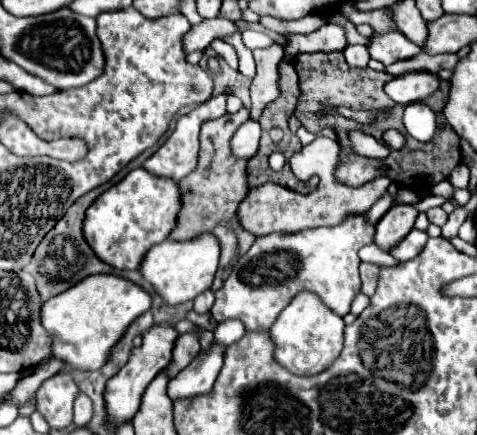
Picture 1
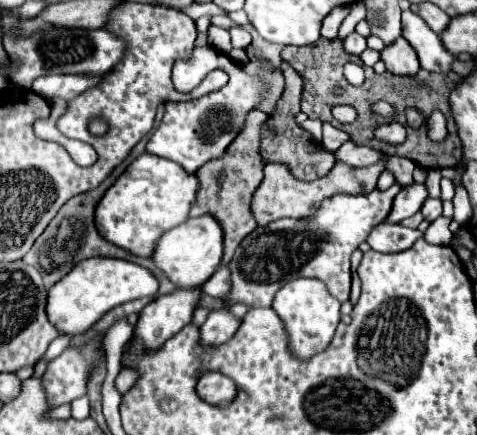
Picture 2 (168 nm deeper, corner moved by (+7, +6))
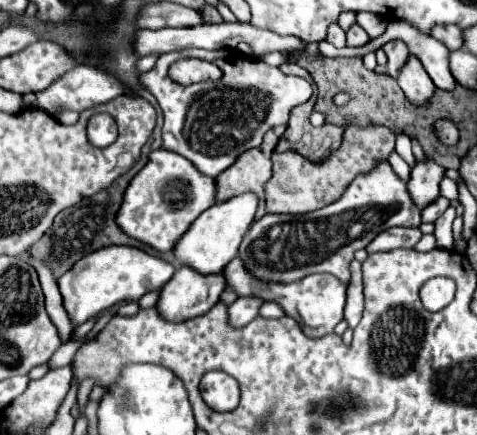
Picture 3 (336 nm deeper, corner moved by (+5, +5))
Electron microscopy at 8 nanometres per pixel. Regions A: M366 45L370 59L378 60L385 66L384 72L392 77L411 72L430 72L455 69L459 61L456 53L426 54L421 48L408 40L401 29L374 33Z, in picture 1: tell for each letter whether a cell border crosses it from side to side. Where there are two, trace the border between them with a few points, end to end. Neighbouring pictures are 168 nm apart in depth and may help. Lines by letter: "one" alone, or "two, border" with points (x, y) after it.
A: two, border (421, 51), (410, 57), (399, 59), (385, 67)

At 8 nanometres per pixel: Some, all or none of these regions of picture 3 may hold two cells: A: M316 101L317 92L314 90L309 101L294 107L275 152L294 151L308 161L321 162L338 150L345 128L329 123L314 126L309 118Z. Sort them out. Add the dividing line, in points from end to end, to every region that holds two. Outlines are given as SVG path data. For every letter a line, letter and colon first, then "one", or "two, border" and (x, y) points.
A: one

